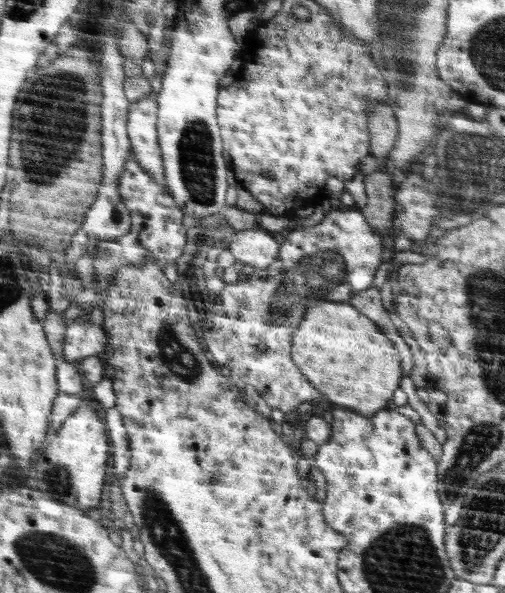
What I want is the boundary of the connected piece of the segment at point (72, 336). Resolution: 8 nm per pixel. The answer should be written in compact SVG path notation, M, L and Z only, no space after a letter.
M81 316L65 331L64 359L70 364L80 361L91 355L102 355L105 351L107 335L103 326L96 325L88 317Z

